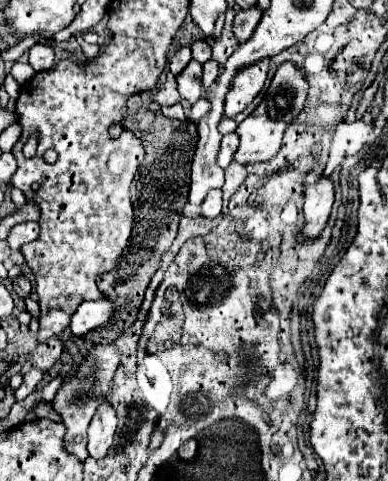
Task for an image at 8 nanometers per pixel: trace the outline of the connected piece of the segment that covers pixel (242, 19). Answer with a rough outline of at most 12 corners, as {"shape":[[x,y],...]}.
{"shape":[[259,7],[235,15],[233,33],[241,43],[251,37],[261,15]]}

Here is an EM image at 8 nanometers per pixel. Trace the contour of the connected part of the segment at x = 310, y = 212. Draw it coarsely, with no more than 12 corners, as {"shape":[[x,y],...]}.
{"shape":[[319,175],[305,185],[303,235],[317,237],[327,225],[333,181]]}

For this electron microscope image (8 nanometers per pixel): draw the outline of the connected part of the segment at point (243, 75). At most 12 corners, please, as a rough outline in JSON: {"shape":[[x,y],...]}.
{"shape":[[263,59],[239,71],[225,101],[233,119],[257,97],[267,77]]}

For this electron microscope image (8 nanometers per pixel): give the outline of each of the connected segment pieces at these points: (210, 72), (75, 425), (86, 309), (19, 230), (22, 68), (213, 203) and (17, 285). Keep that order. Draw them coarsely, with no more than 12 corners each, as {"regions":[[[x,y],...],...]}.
{"regions":[[[207,61],[203,65],[205,89],[215,83],[219,63]],[[89,345],[79,373],[53,409],[67,427],[65,449],[81,461],[87,427],[113,383],[121,353]],[[109,299],[83,301],[71,317],[71,333],[81,337],[111,317]],[[19,223],[7,243],[13,251],[39,235],[39,223]],[[15,63],[11,75],[17,83],[27,83],[35,69],[31,65]],[[211,191],[201,209],[207,219],[221,215],[221,191]],[[27,277],[13,279],[13,291],[17,297],[29,297],[31,283]]]}

